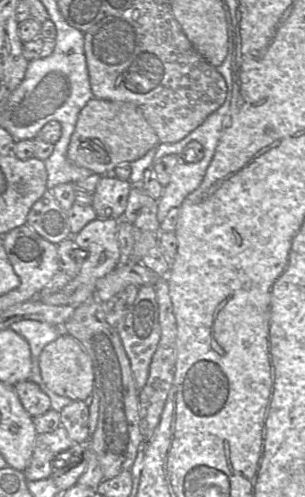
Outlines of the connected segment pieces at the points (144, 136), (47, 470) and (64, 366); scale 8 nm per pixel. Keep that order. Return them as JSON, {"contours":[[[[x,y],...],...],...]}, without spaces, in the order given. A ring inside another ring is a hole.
{"contours":[[[[92,97],[78,116],[67,158],[77,167],[86,168],[97,175],[104,175],[118,166],[130,166],[159,143],[157,134],[137,105]]],[[[64,427],[50,433],[38,434],[30,464],[23,471],[27,481],[50,478],[53,473],[54,458],[67,451],[75,443]]],[[[62,334],[43,348],[39,367],[46,386],[59,396],[73,401],[84,401],[93,391],[94,374],[91,359],[82,345],[68,334]]]]}

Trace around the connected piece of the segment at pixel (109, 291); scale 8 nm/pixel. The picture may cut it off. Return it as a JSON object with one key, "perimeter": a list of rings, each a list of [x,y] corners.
{"perimeter":[[[142,263],[119,264],[112,272],[97,280],[95,296],[101,303],[106,303],[129,285],[154,286],[158,278]]]}

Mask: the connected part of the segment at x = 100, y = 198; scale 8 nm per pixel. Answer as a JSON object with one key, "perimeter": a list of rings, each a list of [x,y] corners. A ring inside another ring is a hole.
{"perimeter":[[[100,177],[91,204],[97,218],[122,219],[131,189],[129,181]]]}

